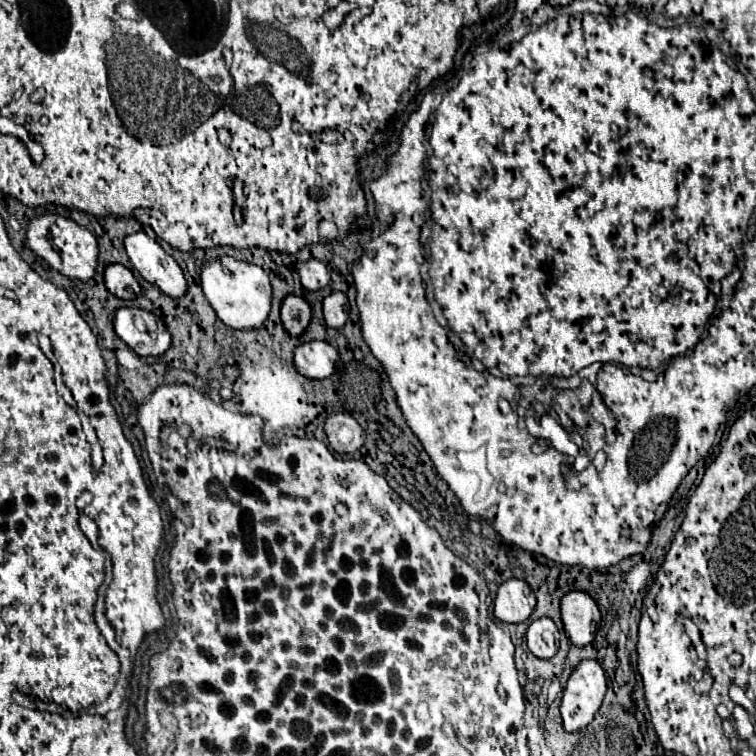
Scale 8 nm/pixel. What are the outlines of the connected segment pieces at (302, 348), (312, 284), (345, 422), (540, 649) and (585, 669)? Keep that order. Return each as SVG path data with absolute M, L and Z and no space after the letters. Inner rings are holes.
M325 341L301 343L293 351L293 367L309 379L327 379L335 373L337 351Z
M313 257L299 267L299 279L301 279L301 285L309 291L323 289L331 281L325 263L321 263L319 259L313 259Z
M331 413L325 419L323 431L327 435L329 447L337 453L355 453L363 447L365 443L365 431L363 427L345 413Z
M549 617L531 621L527 629L527 647L539 659L551 659L559 649L559 631Z
M583 661L571 673L561 701L563 729L573 733L585 729L601 707L607 689L605 673L599 661Z

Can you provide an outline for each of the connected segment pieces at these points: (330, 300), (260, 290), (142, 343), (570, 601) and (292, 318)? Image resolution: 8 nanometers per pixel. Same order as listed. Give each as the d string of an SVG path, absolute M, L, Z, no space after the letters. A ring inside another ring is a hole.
M331 291L331 295L327 295L323 299L323 317L325 323L333 329L341 329L347 321L349 315L349 303L347 303L347 295L341 291Z
M225 255L213 261L205 261L201 265L199 277L207 301L225 325L233 329L255 329L265 323L271 311L271 283L261 267Z
M137 307L117 309L113 315L113 329L115 335L141 357L163 355L171 345L171 335L163 319ZM125 315L135 315L135 317L125 317Z
M571 591L561 599L561 617L569 641L577 647L585 647L593 641L601 621L595 599L583 591Z
M287 295L281 303L281 321L291 337L299 337L311 321L309 303L299 295Z

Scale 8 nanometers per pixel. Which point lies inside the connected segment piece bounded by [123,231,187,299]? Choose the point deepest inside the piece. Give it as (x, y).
(147, 256)

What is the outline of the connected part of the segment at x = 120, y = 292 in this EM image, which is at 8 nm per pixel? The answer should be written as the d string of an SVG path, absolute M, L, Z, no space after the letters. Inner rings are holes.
M119 263L107 265L103 279L105 279L105 287L119 299L135 299L141 293L141 287L135 275Z

